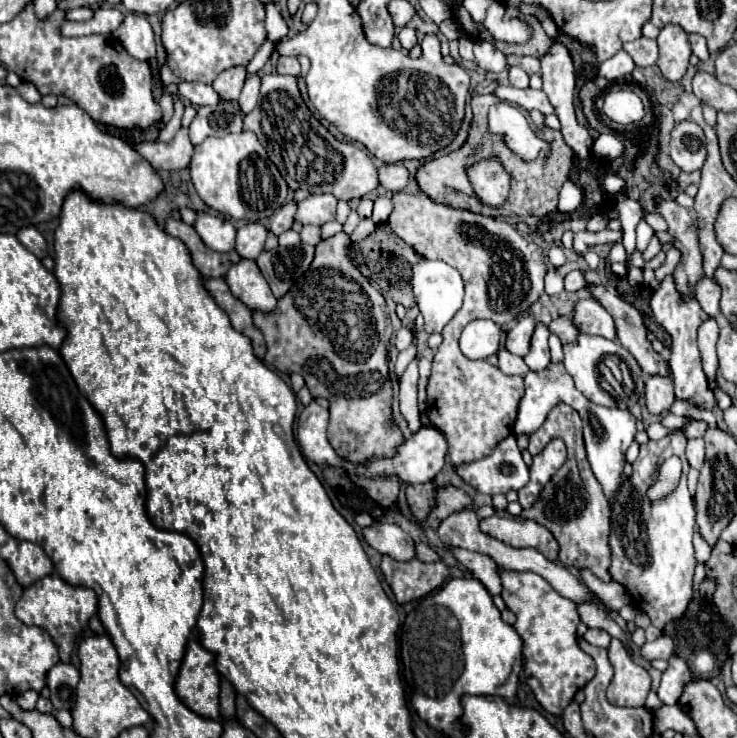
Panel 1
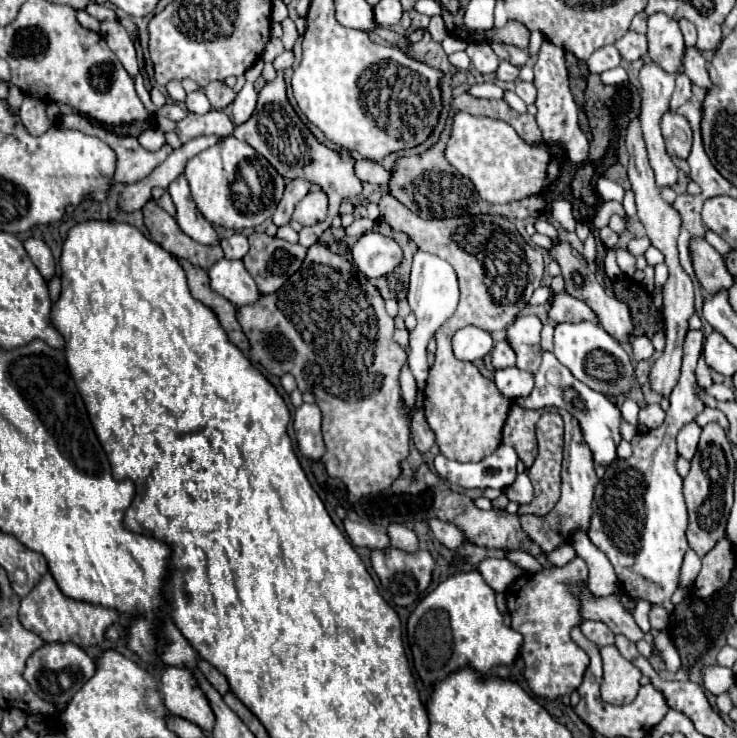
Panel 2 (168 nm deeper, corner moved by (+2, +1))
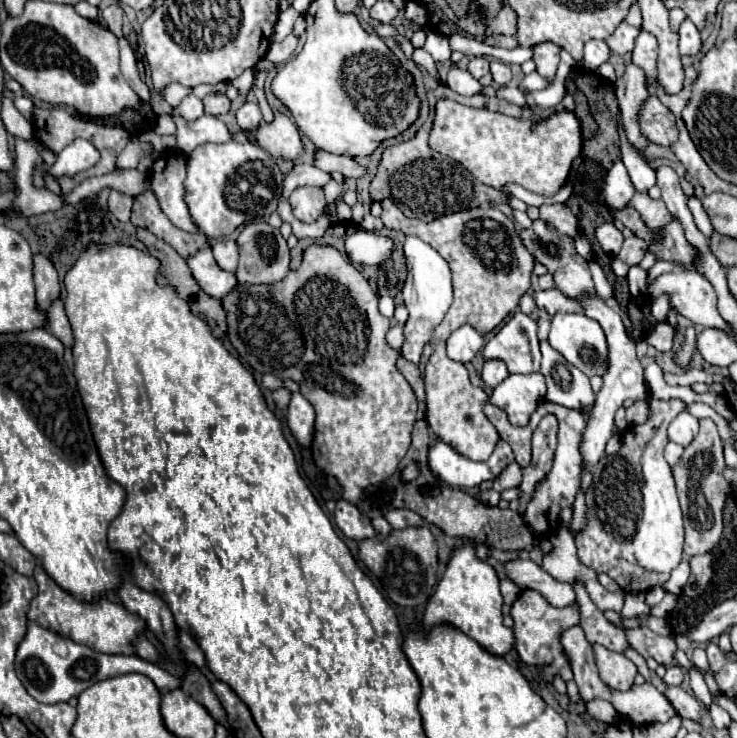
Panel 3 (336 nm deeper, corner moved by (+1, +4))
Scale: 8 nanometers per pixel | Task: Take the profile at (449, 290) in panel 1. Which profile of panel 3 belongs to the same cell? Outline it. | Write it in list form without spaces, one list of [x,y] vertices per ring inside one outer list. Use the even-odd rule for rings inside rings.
[[[407,235],[405,243],[403,243],[403,255],[405,255],[405,265],[407,265],[407,279],[403,285],[403,303],[409,311],[409,319],[403,325],[403,347],[401,347],[401,355],[411,361],[411,363],[419,363],[423,345],[429,343],[433,329],[443,321],[447,309],[451,307],[453,301],[453,291],[451,291],[451,271],[447,261],[425,241],[421,241],[419,237]]]

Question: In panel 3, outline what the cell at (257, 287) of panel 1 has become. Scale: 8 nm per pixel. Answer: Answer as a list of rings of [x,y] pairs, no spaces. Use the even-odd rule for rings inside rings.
[[[199,249],[195,255],[187,257],[187,265],[195,275],[199,287],[213,299],[223,299],[231,289],[235,289],[237,279],[233,273],[225,273],[213,259],[211,249]]]

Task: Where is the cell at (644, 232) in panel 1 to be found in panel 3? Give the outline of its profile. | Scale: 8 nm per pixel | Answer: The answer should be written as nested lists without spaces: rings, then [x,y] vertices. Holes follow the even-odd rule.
[[[633,265],[629,269],[629,275],[627,275],[627,281],[629,281],[629,291],[633,297],[639,297],[647,291],[647,271]]]

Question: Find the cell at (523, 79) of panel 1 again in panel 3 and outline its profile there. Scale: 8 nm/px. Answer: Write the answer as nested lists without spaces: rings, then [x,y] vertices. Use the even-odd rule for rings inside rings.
[[[493,59],[491,61],[491,75],[493,75],[493,81],[497,85],[507,85],[511,81],[511,69],[509,65]]]

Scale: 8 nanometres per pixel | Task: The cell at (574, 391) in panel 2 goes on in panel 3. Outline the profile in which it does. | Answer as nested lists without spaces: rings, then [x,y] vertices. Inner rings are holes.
[[[541,341],[541,353],[541,373],[547,379],[545,399],[569,409],[589,411],[595,401],[589,377],[575,365],[567,363],[565,357],[559,351],[555,351],[547,341]]]

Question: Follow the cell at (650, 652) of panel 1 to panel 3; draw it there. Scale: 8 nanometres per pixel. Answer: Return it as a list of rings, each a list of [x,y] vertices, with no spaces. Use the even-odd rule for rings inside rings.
[[[677,665],[667,667],[667,675],[663,677],[663,681],[665,681],[667,685],[677,685],[677,687],[683,683],[683,679],[685,679],[683,669],[681,669],[681,667],[677,667]]]

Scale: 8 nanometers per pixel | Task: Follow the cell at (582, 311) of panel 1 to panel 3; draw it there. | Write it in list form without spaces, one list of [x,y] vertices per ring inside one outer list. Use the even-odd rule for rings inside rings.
[[[547,289],[547,291],[533,291],[531,293],[535,305],[543,311],[547,311],[549,315],[555,313],[573,313],[573,311],[583,311],[579,307],[579,303],[575,303],[573,299],[567,299],[567,295],[563,295],[559,289]]]

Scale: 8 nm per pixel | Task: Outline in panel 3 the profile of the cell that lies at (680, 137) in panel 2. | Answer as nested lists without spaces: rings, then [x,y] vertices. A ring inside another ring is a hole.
[[[649,95],[647,101],[639,107],[637,121],[643,137],[647,137],[651,143],[669,147],[677,141],[675,115],[655,95]]]

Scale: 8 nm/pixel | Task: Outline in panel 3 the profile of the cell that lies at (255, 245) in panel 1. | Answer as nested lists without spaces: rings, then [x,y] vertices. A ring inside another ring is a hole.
[[[217,241],[211,249],[213,249],[213,257],[215,257],[217,265],[219,265],[223,271],[235,273],[235,269],[237,269],[237,259],[239,259],[237,243],[235,243],[235,241]]]

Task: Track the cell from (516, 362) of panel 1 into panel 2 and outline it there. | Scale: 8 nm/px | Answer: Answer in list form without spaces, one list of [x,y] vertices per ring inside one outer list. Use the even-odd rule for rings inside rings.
[[[510,366],[506,370],[496,370],[494,382],[498,390],[508,398],[528,396],[534,388],[534,376],[526,370],[518,370],[516,366]]]

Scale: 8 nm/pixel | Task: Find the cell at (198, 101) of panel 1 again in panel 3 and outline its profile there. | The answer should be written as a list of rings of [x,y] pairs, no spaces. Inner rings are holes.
[[[187,95],[187,97],[171,111],[171,115],[181,115],[181,117],[187,119],[187,121],[195,121],[195,119],[199,119],[199,117],[203,115],[203,103],[201,103],[201,99],[195,97],[195,95]]]

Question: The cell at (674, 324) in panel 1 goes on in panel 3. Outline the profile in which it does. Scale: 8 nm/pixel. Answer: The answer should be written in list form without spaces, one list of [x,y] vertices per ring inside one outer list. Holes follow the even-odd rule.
[[[651,399],[649,409],[651,417],[647,421],[659,421],[653,435],[643,447],[637,447],[637,439],[627,431],[621,439],[621,449],[615,455],[601,457],[593,471],[593,483],[585,493],[587,525],[573,535],[579,561],[597,573],[607,573],[627,593],[649,591],[655,585],[663,585],[669,577],[633,573],[633,565],[655,573],[671,573],[679,565],[683,553],[683,515],[671,467],[663,459],[663,447],[667,443],[667,425],[685,411],[685,403],[679,399]]]

